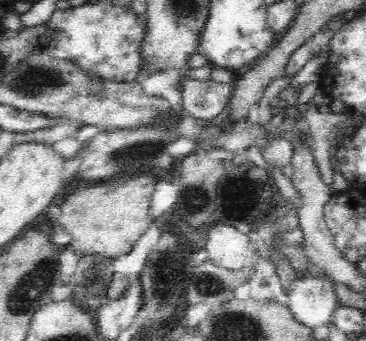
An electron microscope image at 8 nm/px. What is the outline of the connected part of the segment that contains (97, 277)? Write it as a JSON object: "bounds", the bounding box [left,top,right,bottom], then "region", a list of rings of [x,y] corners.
{"bounds":[70,256,113,320],"region":[[[93,256],[81,258],[76,266],[72,283],[70,302],[77,302],[83,310],[89,310],[93,314],[93,320],[97,318],[97,310],[107,304],[107,288],[111,282],[113,260],[99,260]]]}

